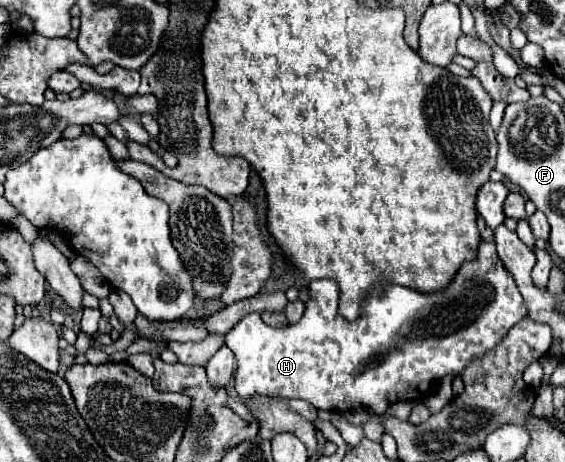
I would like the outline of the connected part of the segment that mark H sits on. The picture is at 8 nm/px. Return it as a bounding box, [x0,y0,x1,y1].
[226,238,526,414]

